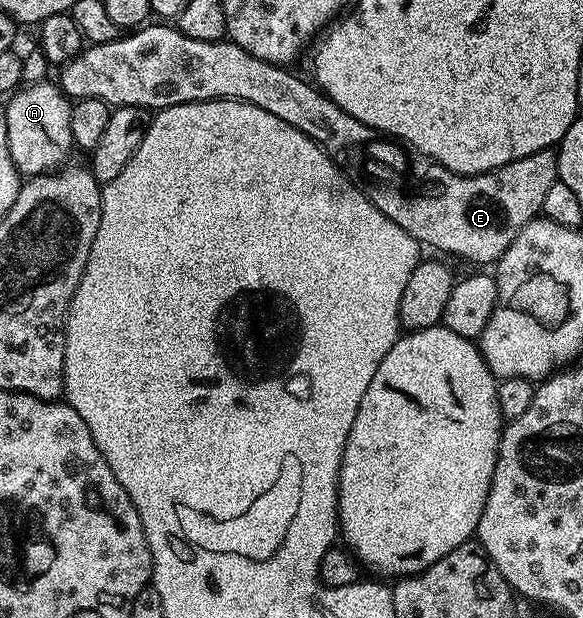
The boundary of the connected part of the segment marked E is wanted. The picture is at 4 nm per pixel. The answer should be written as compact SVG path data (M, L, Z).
M150 22L145 26L139 27L137 30L131 31L129 34L119 35L118 39L112 42L90 44L89 46L83 47L79 56L61 69L62 80L60 79L60 87L62 91L74 100L100 98L105 104L109 104L114 108L140 106L141 108L148 108L151 110L161 110L163 108L171 108L172 106L180 106L181 104L190 104L194 100L243 100L246 104L260 106L260 110L268 110L268 114L274 114L276 118L282 118L284 122L288 122L288 126L296 126L296 130L300 130L305 136L310 136L330 155L331 160L338 162L341 161L341 156L346 156L344 171L346 175L350 177L351 182L354 183L385 216L392 218L392 222L396 222L396 226L400 226L413 240L418 241L419 245L426 247L427 244L430 248L439 248L442 252L451 252L452 255L459 256L462 260L471 260L474 264L493 265L497 262L504 254L504 250L508 250L508 246L512 246L516 234L520 234L522 227L528 222L535 220L539 213L541 213L542 207L544 206L544 194L548 194L548 189L559 179L558 153L554 148L536 150L536 154L528 154L516 162L508 162L504 166L492 169L490 172L481 172L475 176L461 176L452 170L448 170L443 164L438 164L435 160L430 160L428 157L423 156L421 152L407 150L405 147L395 143L393 139L379 134L376 129L364 126L364 122L360 122L352 114L348 114L344 111L335 100L331 100L330 97L326 95L325 91L319 90L311 81L310 85L308 81L301 80L298 76L293 76L293 74L290 73L291 69L289 67L281 64L269 64L266 60L256 58L252 54L248 54L248 50L236 46L229 39L217 40L216 42L200 42L196 38L188 38L176 26L170 25L169 28L166 24L169 23Z

